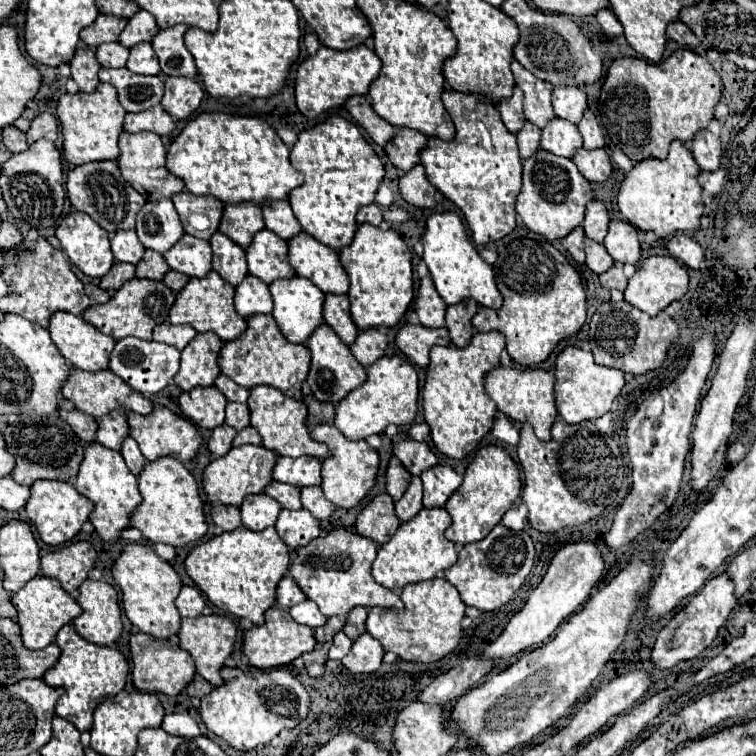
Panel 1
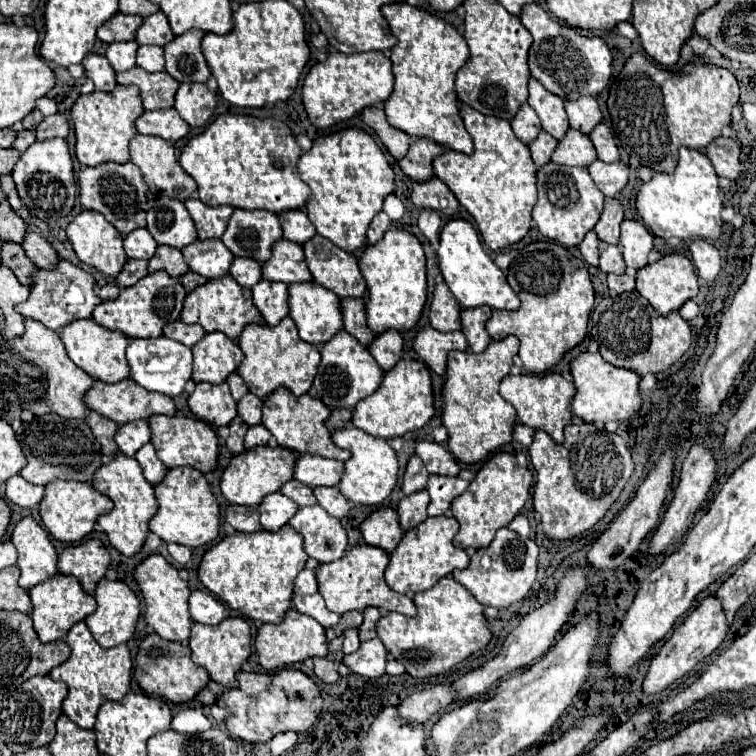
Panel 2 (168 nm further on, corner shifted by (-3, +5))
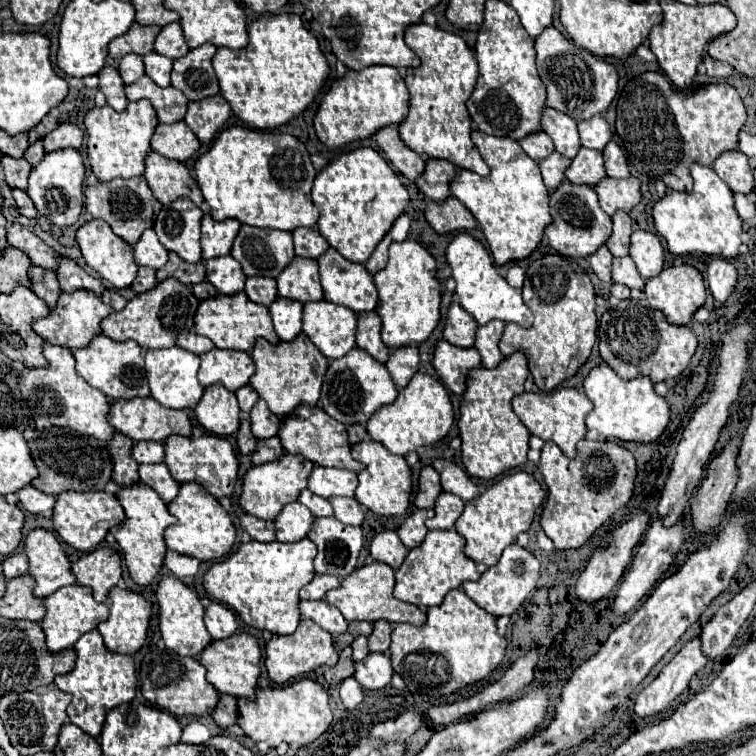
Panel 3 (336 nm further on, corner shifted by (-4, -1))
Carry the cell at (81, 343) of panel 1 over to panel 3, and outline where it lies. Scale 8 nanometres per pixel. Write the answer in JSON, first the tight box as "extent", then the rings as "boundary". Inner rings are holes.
{"extent":[74,334,150,400],"boundary":[[[100,334],[92,340],[88,348],[80,348],[74,352],[78,374],[96,390],[104,392],[110,400],[132,400],[132,398],[148,398],[150,388],[146,386],[146,370],[142,348],[134,340],[114,342],[112,338]]]}

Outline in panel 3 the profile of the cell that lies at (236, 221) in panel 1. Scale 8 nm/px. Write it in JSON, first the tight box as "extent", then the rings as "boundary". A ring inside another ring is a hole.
{"extent":[232,226,296,278],"boundary":[[[242,226],[234,240],[232,256],[242,264],[246,276],[276,278],[296,254],[290,232]]]}

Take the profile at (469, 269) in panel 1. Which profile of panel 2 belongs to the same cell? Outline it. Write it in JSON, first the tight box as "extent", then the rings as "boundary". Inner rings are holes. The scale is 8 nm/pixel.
{"extent":[437,218,519,310],"boundary":[[[463,218],[447,220],[447,224],[441,228],[439,234],[437,258],[439,258],[439,268],[445,284],[449,286],[451,294],[463,308],[475,308],[487,304],[497,310],[517,310],[519,306],[517,294],[509,288],[501,268],[497,268],[491,256],[485,252],[483,244],[479,242],[479,234],[471,226],[471,222]]]}

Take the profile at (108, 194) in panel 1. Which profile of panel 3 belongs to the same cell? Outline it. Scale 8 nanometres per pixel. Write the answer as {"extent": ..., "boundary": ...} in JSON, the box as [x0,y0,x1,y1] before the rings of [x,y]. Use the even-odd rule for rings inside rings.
{"extent":[86,176,154,244],"boundary":[[[144,176],[130,180],[112,180],[108,184],[94,184],[86,188],[86,212],[92,218],[102,218],[110,228],[124,238],[128,244],[136,244],[146,228],[154,226],[154,196],[146,184]]]}

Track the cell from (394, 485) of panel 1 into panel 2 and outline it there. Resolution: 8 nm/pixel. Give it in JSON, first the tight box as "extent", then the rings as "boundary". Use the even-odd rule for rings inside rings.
{"extent":[401,456,429,494],"boundary":[[[411,456],[411,460],[407,462],[403,480],[401,480],[401,492],[413,494],[413,492],[423,490],[425,484],[427,484],[427,478],[429,478],[429,472],[425,470],[423,462],[417,456]]]}

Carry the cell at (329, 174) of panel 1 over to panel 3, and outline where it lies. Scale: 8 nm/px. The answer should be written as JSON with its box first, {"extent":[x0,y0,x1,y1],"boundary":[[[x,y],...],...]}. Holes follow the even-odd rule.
{"extent":[312,148,410,264],"boundary":[[[358,148],[354,152],[340,154],[320,170],[312,186],[312,198],[320,212],[320,220],[316,224],[318,232],[334,250],[358,264],[364,264],[372,256],[378,242],[392,228],[392,222],[406,212],[410,202],[410,194],[398,174],[372,148]]]}

